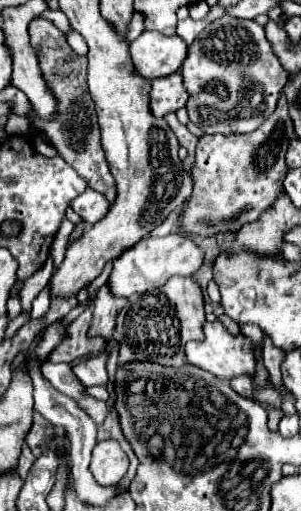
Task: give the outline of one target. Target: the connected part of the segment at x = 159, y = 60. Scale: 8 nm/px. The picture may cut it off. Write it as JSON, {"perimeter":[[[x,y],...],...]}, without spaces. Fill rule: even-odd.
{"perimeter":[[[143,31],[129,43],[135,69],[149,81],[179,71],[187,57],[187,49],[189,47],[185,41],[181,41],[181,37],[165,37],[157,31]]]}

